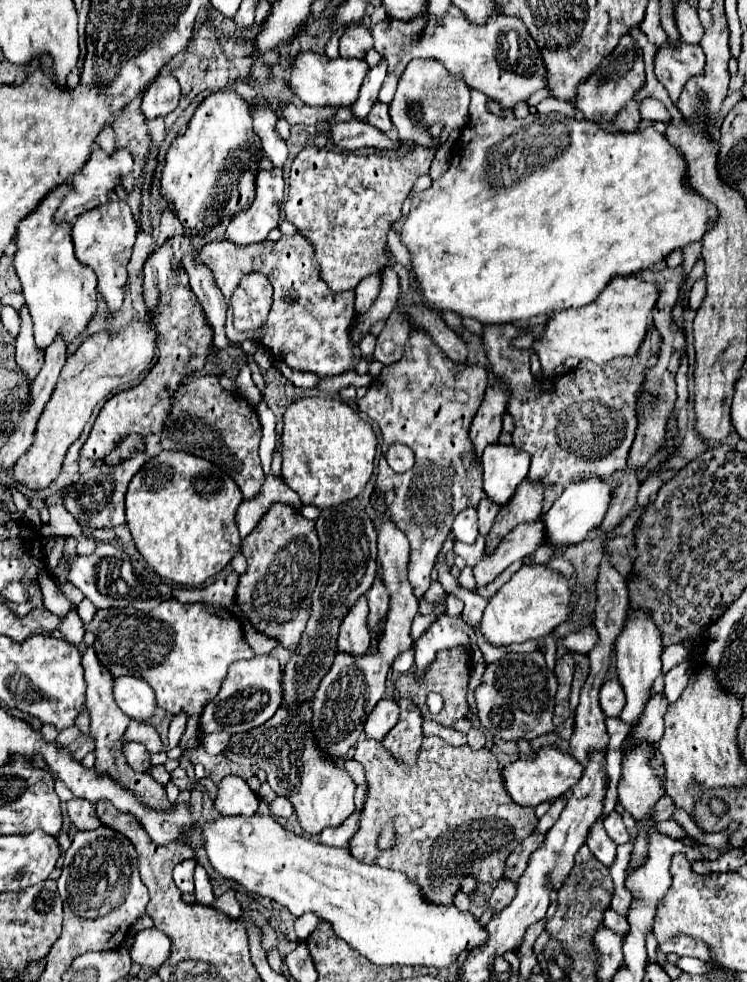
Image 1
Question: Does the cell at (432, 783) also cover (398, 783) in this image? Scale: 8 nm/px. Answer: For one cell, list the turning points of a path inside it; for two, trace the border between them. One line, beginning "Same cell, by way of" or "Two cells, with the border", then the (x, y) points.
Same cell, by way of (415, 782)

